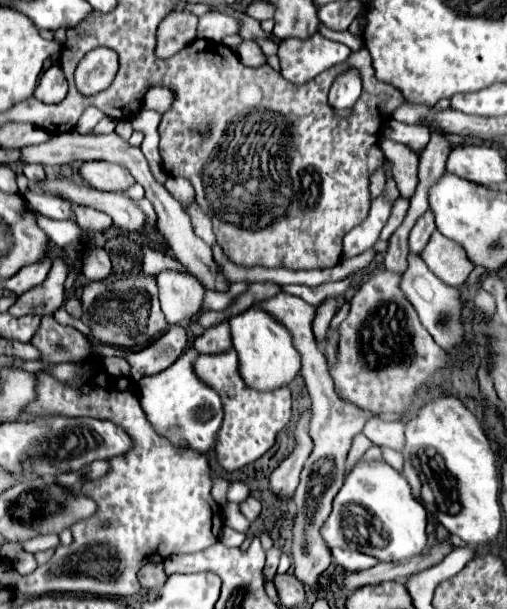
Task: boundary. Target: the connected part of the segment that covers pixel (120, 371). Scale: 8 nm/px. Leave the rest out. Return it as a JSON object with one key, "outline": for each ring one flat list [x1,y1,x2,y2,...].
{"outline":[[104,358,104,368,112,376,128,376,128,372,130,372,128,362,122,360,122,358]]}

